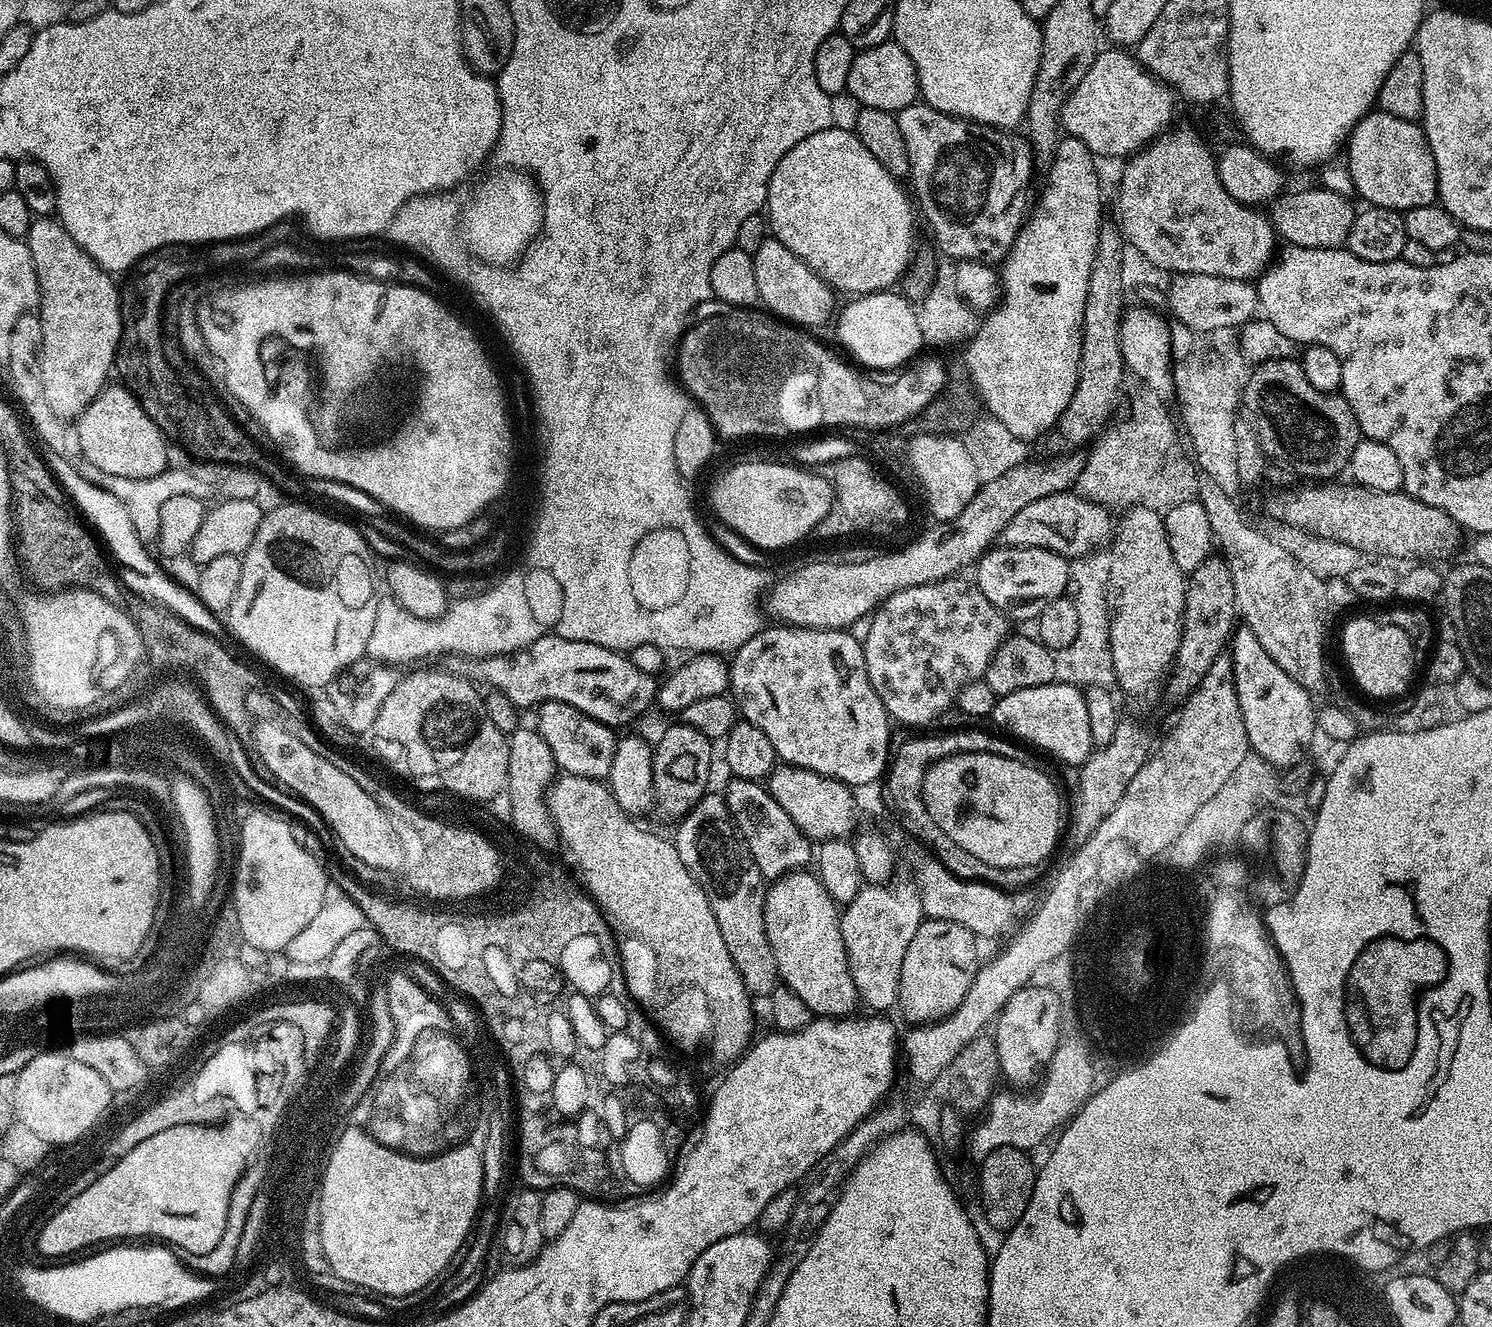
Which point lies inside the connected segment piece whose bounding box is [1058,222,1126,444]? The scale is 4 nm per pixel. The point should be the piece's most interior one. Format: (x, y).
(1101, 368)

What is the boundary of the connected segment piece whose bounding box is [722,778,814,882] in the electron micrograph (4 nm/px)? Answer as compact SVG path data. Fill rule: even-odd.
M733 778L728 781L722 795L728 805L728 812L732 815L732 823L765 881L779 880L787 872L807 869L813 863L813 841L792 821L790 814L786 814L782 806L778 806L763 783Z

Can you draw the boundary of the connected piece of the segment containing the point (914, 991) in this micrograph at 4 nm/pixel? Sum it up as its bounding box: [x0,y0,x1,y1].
[898,919,982,1026]

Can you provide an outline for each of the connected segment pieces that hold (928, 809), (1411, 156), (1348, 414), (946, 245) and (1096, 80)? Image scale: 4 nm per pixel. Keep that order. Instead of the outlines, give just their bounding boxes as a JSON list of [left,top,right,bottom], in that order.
[[924,752,1062,868],[1346,110,1437,214],[1242,358,1362,482],[896,102,1034,265],[1060,50,1174,158]]

